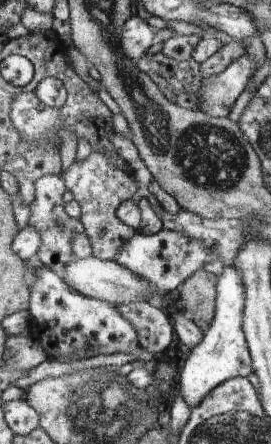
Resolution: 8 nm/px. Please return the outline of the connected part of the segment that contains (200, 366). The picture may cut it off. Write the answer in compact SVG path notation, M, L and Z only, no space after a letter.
M225 263L224 273L219 277L217 288L217 308L213 323L204 332L202 343L191 349L190 355L185 357L184 365L178 372L179 393L184 396L192 409L197 408L202 400L221 383L238 376L248 377L255 371L243 328L246 287L236 263Z

